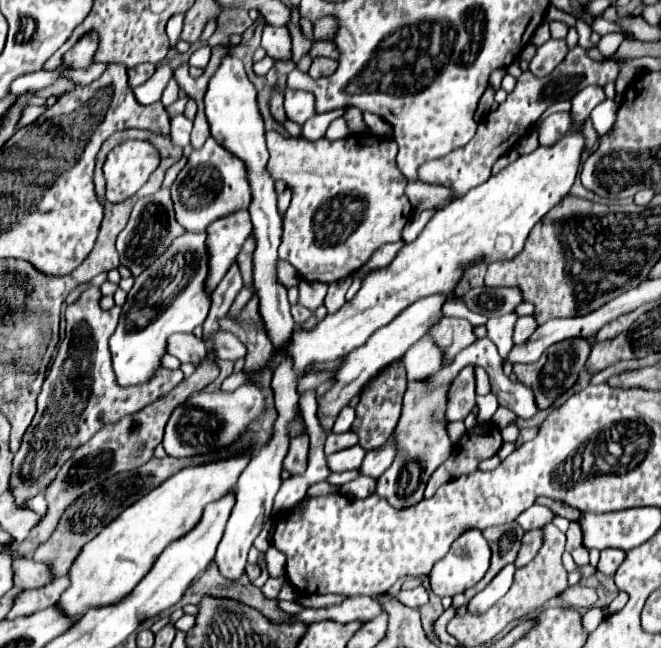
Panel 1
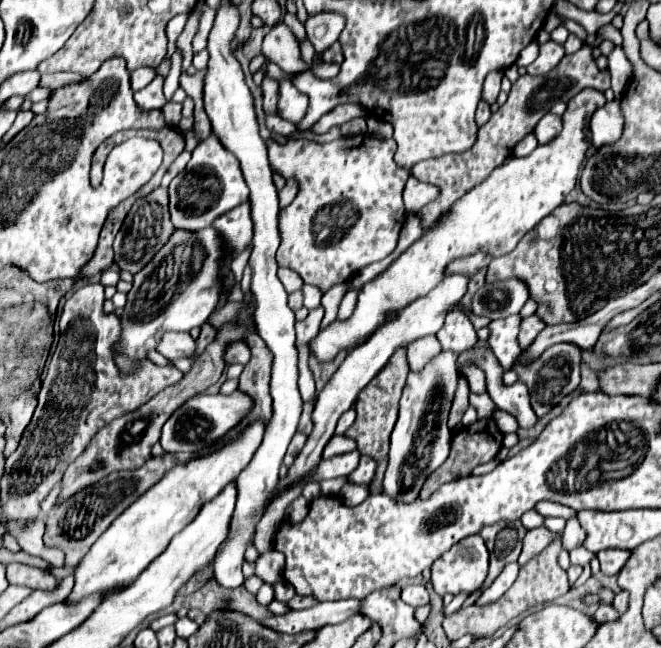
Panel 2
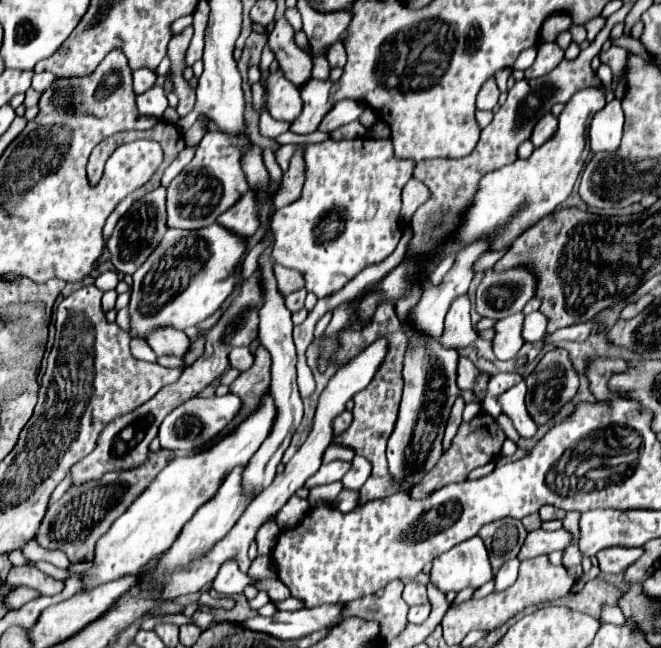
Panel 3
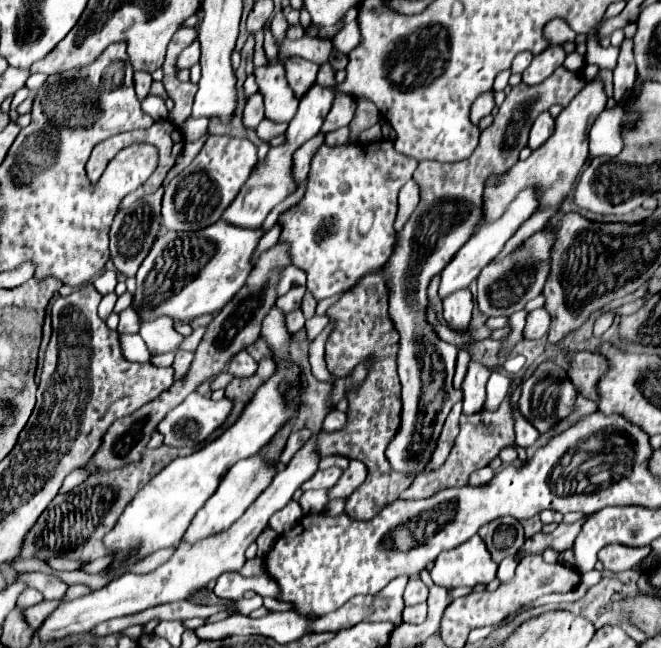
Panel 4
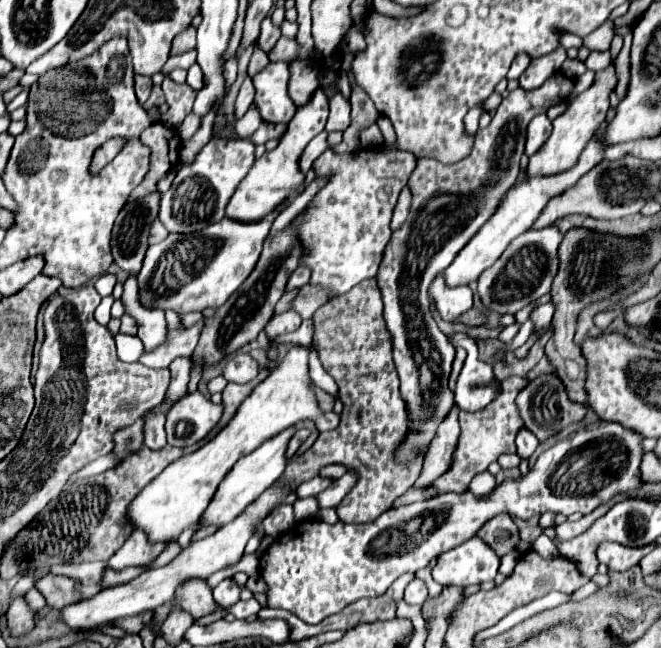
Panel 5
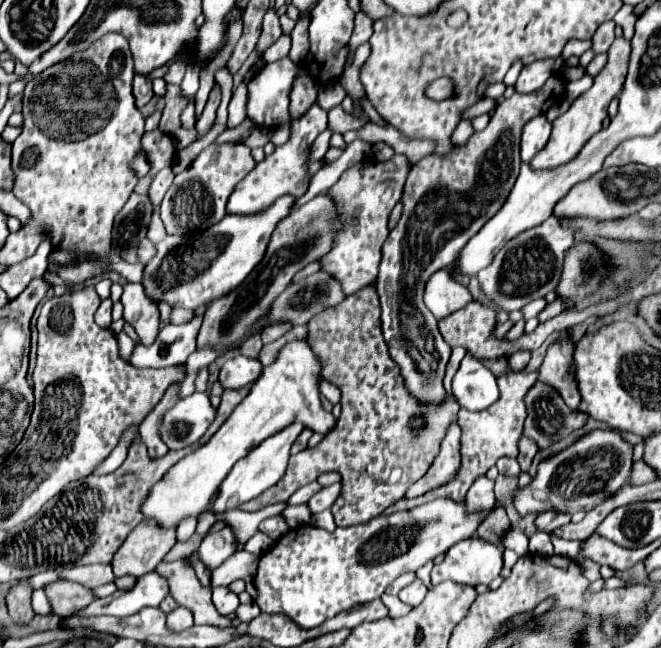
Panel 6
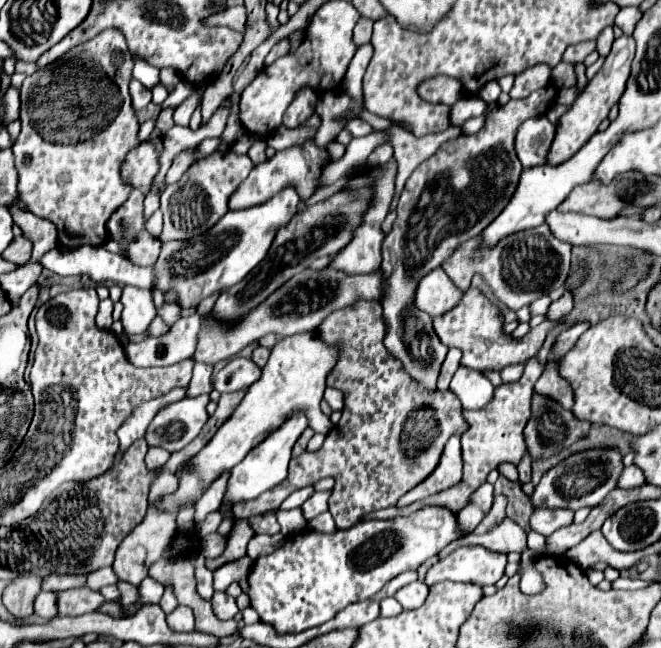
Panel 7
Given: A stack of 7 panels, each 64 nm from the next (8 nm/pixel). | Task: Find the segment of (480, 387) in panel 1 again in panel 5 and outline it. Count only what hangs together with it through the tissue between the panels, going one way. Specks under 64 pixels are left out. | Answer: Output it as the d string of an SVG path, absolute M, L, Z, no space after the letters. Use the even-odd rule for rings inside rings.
M456 348L456 358L454 358L454 364L452 364L452 374L450 374L450 388L454 390L456 388L456 380L458 380L458 374L464 366L464 360L466 360L466 350L464 348Z

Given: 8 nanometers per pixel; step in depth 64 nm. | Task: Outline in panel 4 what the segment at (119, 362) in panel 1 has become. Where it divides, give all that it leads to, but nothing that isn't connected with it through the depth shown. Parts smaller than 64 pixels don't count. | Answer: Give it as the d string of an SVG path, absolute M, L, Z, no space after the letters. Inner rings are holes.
M224 220L196 232L166 232L136 272L132 308L142 322L168 316L190 324L202 314L220 312L226 302L244 286L250 274L250 258L260 240L260 230L246 230Z

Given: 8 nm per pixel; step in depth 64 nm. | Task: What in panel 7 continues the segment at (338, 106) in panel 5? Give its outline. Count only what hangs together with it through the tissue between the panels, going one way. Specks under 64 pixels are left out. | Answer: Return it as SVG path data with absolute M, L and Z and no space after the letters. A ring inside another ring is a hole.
M348 120L346 124L344 124L344 128L348 130L348 132L352 132L352 136L366 136L366 134L370 134L372 132L372 126L370 124L366 124L366 122L362 122L362 120Z

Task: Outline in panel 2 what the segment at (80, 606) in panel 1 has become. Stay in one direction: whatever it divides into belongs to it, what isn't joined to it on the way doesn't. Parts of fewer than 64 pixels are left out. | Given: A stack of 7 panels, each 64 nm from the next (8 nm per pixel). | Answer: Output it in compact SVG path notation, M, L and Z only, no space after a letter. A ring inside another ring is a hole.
M258 420L250 424L236 440L216 450L214 454L178 464L166 472L166 476L154 484L154 488L130 504L90 546L88 554L74 570L76 584L68 596L68 604L76 604L92 594L108 596L130 586L148 568L148 564L158 558L158 552L162 552L162 548L166 548L166 544L170 544L170 540L198 516L200 508L214 500L230 482L238 478L238 474L252 460L256 448L262 442L262 436L264 424Z

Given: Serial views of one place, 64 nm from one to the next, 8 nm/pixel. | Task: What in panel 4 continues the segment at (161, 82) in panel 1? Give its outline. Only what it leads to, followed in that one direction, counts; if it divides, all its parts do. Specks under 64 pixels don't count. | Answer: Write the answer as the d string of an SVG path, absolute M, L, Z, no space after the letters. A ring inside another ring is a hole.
M148 94L140 104L142 104L142 110L146 114L150 114L154 120L166 120L168 118L168 108L166 108L162 96Z

